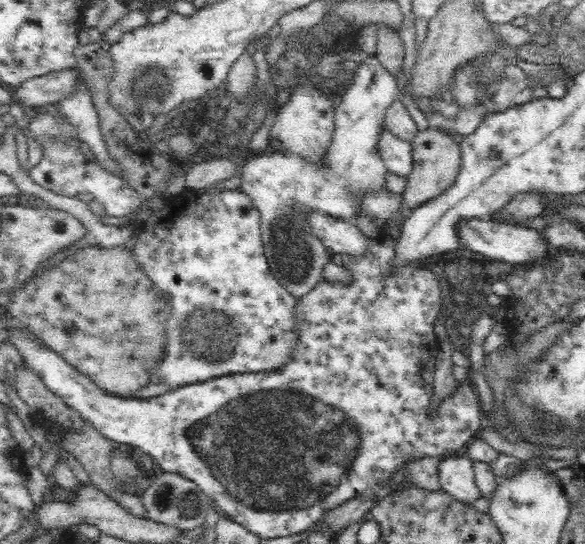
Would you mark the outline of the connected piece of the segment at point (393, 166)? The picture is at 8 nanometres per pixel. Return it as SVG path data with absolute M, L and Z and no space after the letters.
M384 122L379 124L376 146L389 171L408 175L411 170L411 143L397 137Z

